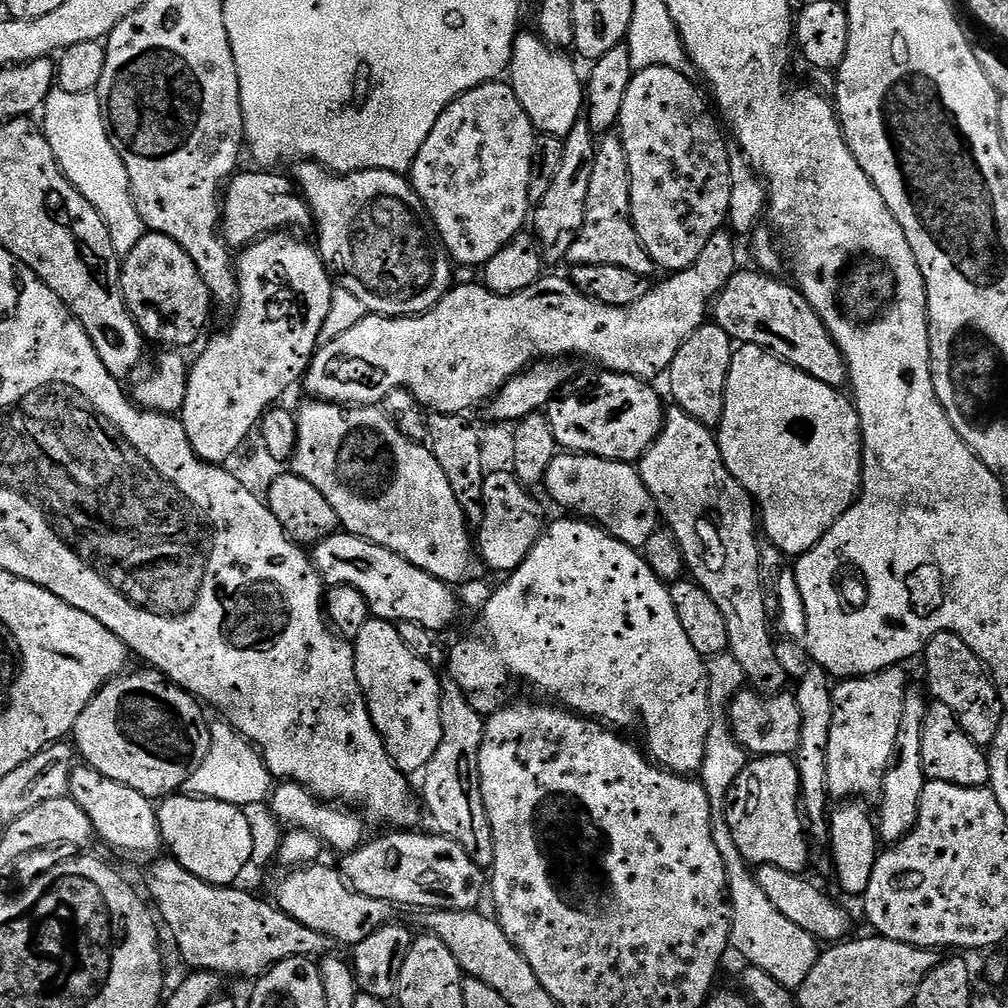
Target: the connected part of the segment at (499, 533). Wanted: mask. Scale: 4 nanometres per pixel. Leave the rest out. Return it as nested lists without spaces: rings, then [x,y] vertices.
[[[489,471],[484,477],[484,513],[482,522],[478,525],[478,556],[496,572],[510,574],[518,566],[522,566],[546,527],[545,521],[540,521],[540,508],[536,505],[535,498],[528,492],[531,491],[511,471]]]

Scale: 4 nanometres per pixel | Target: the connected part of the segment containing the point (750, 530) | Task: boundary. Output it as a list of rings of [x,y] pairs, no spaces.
[[[669,407],[665,411],[664,425],[658,438],[638,461],[638,471],[642,482],[646,482],[646,490],[650,490],[661,521],[680,547],[687,575],[699,588],[706,590],[706,594],[714,598],[718,610],[722,610],[728,635],[728,651],[734,658],[738,658],[745,681],[755,691],[765,694],[781,691],[785,687],[786,677],[778,663],[774,635],[768,629],[770,614],[764,605],[766,593],[760,575],[762,540],[758,535],[758,509],[746,489],[734,478],[734,474],[726,470],[726,462],[722,462],[720,453],[720,441],[713,429],[690,418],[690,414],[682,409]]]

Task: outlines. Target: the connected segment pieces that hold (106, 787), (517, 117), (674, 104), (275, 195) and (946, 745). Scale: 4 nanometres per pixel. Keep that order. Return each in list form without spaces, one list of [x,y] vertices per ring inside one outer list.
[[[78,766],[72,771],[68,795],[92,822],[92,829],[112,848],[121,848],[124,852],[161,851],[160,818],[158,808],[148,797],[138,794],[138,790],[130,790],[130,786],[122,786],[122,782],[114,782],[114,778],[106,778],[98,770],[87,766]]]
[[[503,79],[491,80],[462,94],[434,122],[434,130],[430,130],[426,142],[422,142],[422,150],[418,150],[418,158],[412,163],[410,183],[432,215],[440,241],[457,265],[483,266],[502,246],[525,231],[530,220],[530,162],[534,158],[537,135],[526,110],[522,110],[522,102],[518,102],[518,94]]]
[[[666,66],[635,73],[622,102],[618,125],[620,141],[626,146],[626,162],[630,162],[632,221],[657,269],[665,268],[663,271],[668,274],[698,262],[706,242],[728,224],[730,210],[730,149],[710,104],[708,109],[703,94],[684,75],[681,69]]]
[[[256,170],[260,172],[237,171],[236,175],[226,185],[226,195],[222,200],[222,235],[233,249],[240,250],[257,241],[261,236],[268,236],[272,232],[281,230],[300,230],[313,223],[312,207],[303,192],[296,186],[291,175],[279,176],[276,170]]]
[[[929,703],[922,732],[922,766],[928,780],[950,782],[954,786],[983,788],[992,779],[985,749],[976,744],[964,732],[954,710],[945,704]]]

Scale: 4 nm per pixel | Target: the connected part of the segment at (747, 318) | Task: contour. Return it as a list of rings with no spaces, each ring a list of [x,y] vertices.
[[[737,270],[716,296],[710,309],[714,322],[734,342],[756,344],[792,364],[798,370],[826,382],[826,386],[843,389],[849,383],[848,364],[840,347],[829,334],[822,318],[812,309],[799,288],[775,280],[763,270]]]

